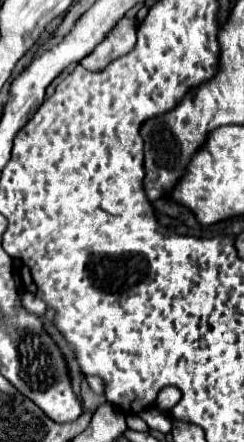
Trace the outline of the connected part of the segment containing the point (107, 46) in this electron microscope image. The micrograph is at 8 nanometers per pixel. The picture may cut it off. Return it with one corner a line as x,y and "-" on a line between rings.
124,16
112,32
80,64
84,68
106,68
112,60
128,54
136,44
136,20

